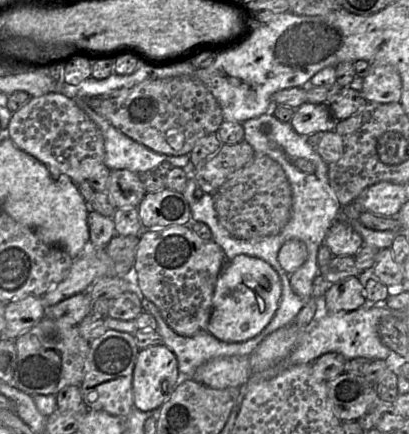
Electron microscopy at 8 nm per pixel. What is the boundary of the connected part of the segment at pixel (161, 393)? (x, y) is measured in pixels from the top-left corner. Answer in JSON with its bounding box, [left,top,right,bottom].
[133,344,179,412]

